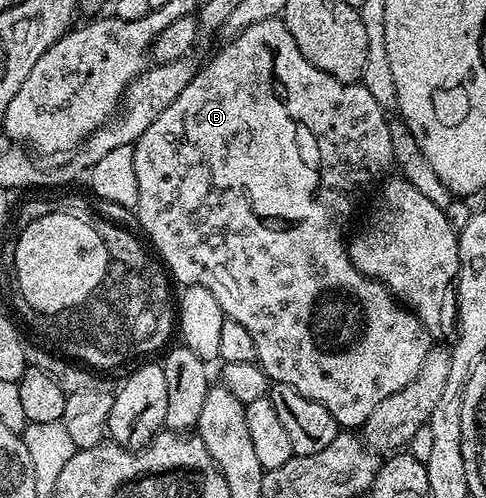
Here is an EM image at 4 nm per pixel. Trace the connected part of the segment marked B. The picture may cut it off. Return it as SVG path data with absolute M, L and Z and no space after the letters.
M280 18L258 20L258 24L250 24L250 28L229 37L227 41L205 66L201 65L197 69L190 84L178 92L178 100L174 100L174 104L170 104L170 108L166 108L166 112L162 112L162 116L150 124L150 128L146 128L146 132L142 132L140 139L132 146L134 172L138 175L138 204L134 211L139 218L139 229L148 233L149 240L156 245L155 253L162 259L167 273L175 281L177 278L181 287L206 288L206 292L218 300L224 317L238 320L238 324L250 332L250 337L254 339L256 362L272 382L290 384L290 388L302 392L302 396L325 406L330 416L334 416L337 427L363 427L370 412L374 412L382 400L406 388L406 384L418 376L422 360L426 360L428 351L434 346L434 342L428 339L429 327L411 309L405 308L393 298L381 282L375 278L366 278L362 272L358 272L358 268L354 268L348 255L346 234L344 238L344 225L356 210L356 197L363 192L364 186L371 182L379 183L389 173L387 170L393 169L389 115L378 104L378 100L366 92L363 84L339 82L334 80L334 76L314 68L314 64L310 64L310 60L298 52L294 36L290 36L286 24Z

